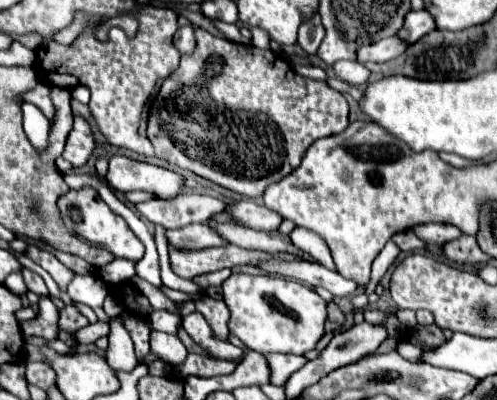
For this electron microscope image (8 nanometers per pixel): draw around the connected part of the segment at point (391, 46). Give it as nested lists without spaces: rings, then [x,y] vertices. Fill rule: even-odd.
[[[388,37],[388,39],[382,39],[378,43],[360,47],[358,49],[358,61],[360,63],[366,63],[366,61],[384,63],[384,61],[390,61],[390,59],[402,55],[402,51],[406,51],[406,47],[408,47],[406,41],[402,41],[398,37]]]

